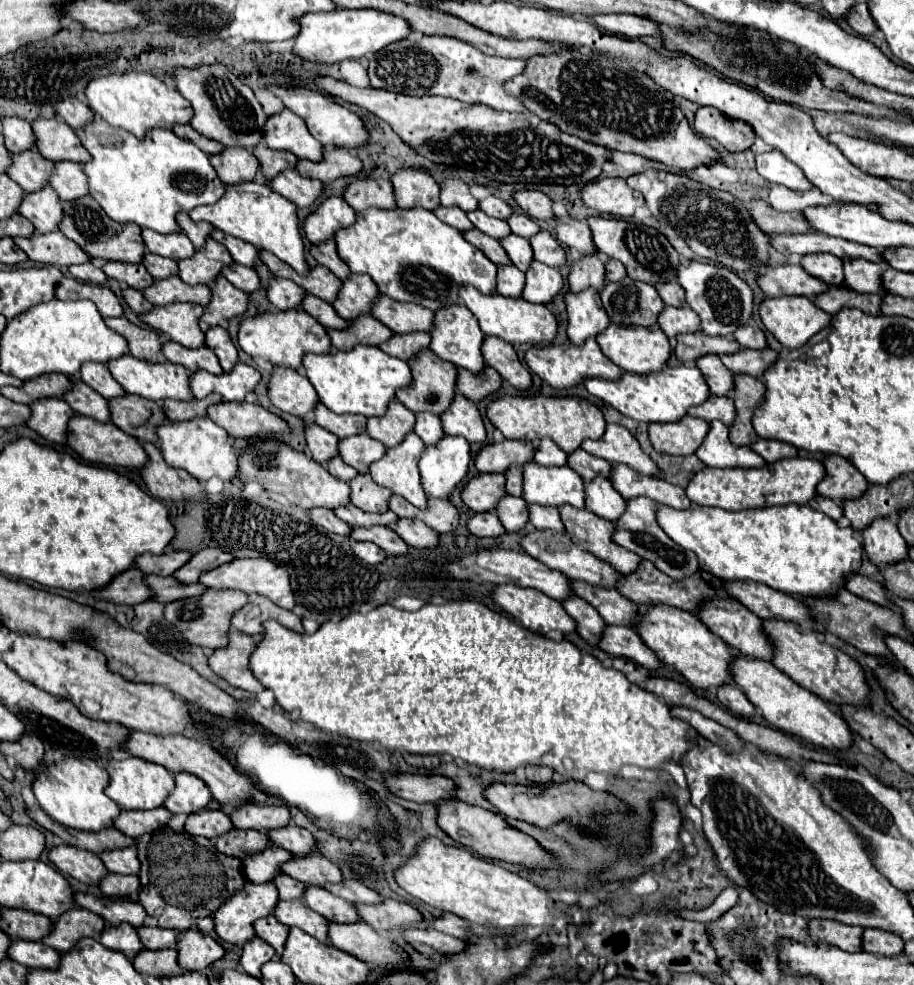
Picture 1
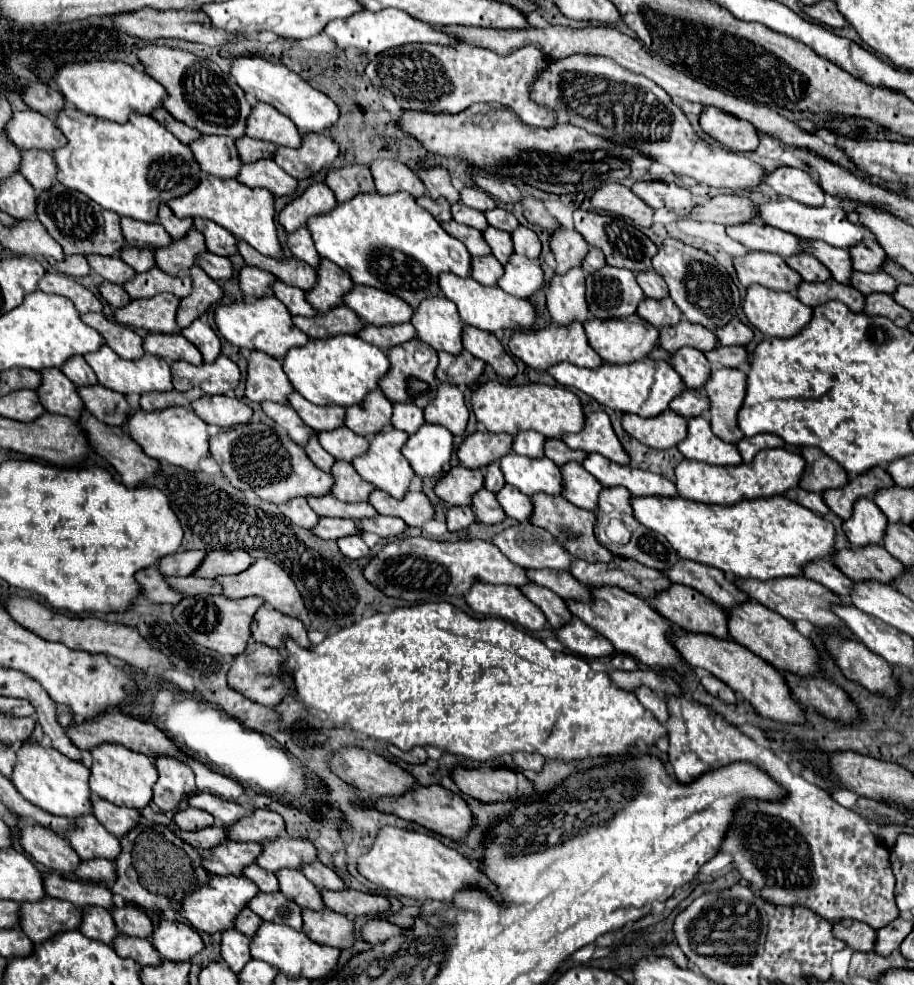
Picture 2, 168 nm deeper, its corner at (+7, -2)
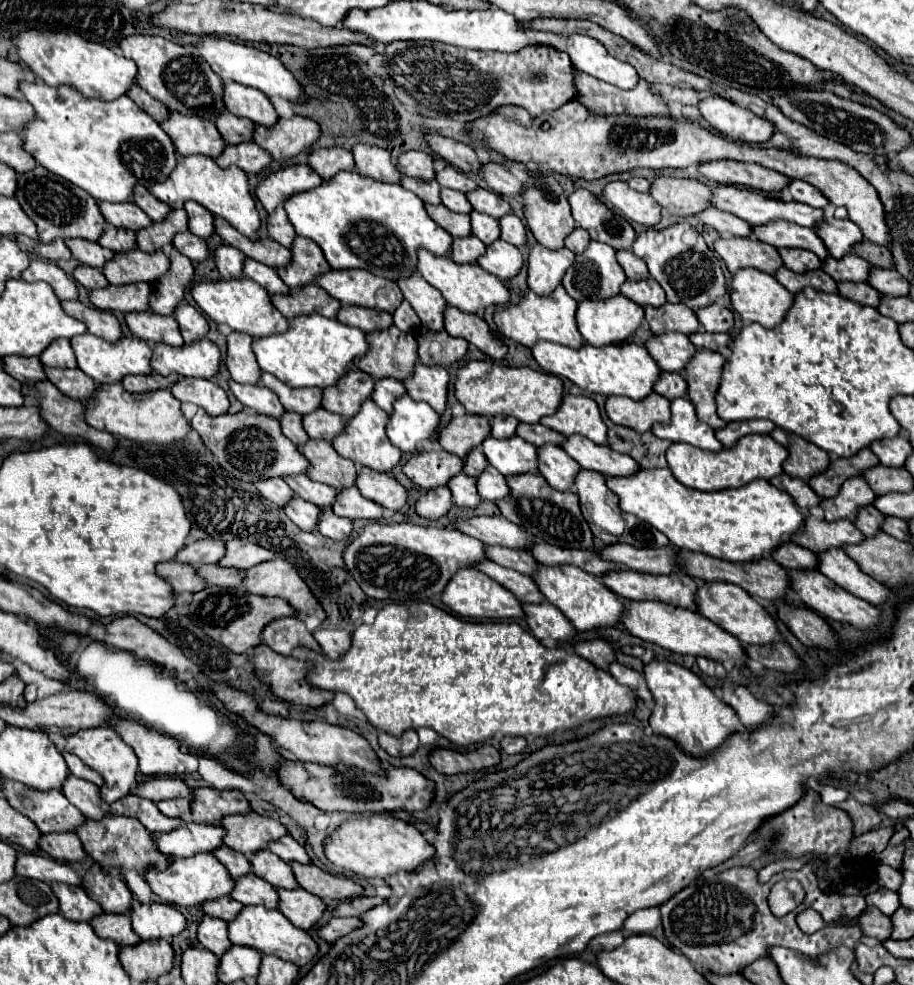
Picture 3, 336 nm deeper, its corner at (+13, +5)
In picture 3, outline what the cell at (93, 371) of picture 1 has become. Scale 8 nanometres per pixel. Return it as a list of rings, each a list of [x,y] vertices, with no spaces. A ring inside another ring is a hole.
[[[67,338],[53,340],[53,344],[43,350],[39,360],[45,366],[53,366],[53,368],[77,368],[77,360]]]

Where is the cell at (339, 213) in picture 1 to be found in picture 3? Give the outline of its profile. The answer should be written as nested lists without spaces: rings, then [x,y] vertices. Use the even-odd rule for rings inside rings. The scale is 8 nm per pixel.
[[[289,164],[277,172],[267,174],[255,188],[255,196],[267,212],[273,212],[289,196],[315,188],[321,184],[321,178],[309,164]]]

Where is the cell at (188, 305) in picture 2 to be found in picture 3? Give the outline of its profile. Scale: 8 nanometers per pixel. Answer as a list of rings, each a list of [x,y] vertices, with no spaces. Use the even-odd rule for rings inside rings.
[[[173,250],[169,260],[171,260],[171,268],[163,278],[159,278],[153,284],[153,292],[149,300],[149,308],[155,314],[163,314],[163,316],[173,314],[177,304],[183,300],[185,286],[193,278],[193,264],[187,256]]]

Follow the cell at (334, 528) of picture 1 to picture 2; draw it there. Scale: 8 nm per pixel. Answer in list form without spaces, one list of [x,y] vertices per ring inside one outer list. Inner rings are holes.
[[[291,499],[289,503],[281,505],[281,511],[299,527],[305,527],[305,529],[313,529],[313,525],[317,525],[317,519],[319,515],[309,507],[307,499]]]

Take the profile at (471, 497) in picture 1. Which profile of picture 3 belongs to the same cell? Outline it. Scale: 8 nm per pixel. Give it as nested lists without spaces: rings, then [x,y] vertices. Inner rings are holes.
[[[445,450],[413,454],[403,466],[403,474],[425,490],[445,486],[447,480],[457,476],[461,470],[463,470],[463,460]]]

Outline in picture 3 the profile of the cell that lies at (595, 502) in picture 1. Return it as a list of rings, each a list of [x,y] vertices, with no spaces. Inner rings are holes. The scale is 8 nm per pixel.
[[[543,444],[539,450],[539,472],[555,490],[573,490],[575,474],[581,470],[579,464],[565,454],[559,446]]]

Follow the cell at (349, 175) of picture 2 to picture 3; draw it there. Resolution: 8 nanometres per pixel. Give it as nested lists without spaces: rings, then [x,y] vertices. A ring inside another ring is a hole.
[[[317,148],[309,154],[309,166],[323,178],[329,180],[341,170],[353,170],[353,154],[345,148]]]

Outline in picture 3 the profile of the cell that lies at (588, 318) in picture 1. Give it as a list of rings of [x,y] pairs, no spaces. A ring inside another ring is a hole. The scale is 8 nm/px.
[[[535,244],[527,260],[527,284],[533,292],[545,296],[561,284],[565,270],[575,260],[575,254],[569,248],[549,250],[541,244]]]

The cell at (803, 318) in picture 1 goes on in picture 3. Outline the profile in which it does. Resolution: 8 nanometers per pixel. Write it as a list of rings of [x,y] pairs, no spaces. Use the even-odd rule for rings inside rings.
[[[741,268],[739,272],[735,272],[729,288],[731,288],[729,290],[731,292],[731,306],[739,312],[743,322],[757,322],[765,328],[777,326],[785,318],[787,310],[793,304],[793,294],[789,290],[779,286],[771,274],[755,270],[755,268]]]

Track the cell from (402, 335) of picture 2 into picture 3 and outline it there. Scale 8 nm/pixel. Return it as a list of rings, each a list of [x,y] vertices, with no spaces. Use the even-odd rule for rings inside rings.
[[[341,306],[337,312],[337,320],[349,326],[355,326],[363,332],[373,332],[373,330],[385,330],[393,324],[391,314],[363,308],[363,306]]]

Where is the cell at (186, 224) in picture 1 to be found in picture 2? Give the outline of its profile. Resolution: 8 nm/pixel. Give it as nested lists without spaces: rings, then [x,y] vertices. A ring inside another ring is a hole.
[[[161,205],[159,207],[159,223],[165,227],[165,231],[177,241],[181,239],[181,235],[187,235],[189,229],[193,227],[193,219],[191,217],[175,217],[173,211],[167,207],[167,205]]]

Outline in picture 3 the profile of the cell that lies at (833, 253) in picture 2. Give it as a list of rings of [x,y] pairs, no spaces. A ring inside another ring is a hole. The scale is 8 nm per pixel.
[[[775,220],[775,224],[763,224],[763,228],[753,228],[753,234],[757,240],[773,244],[775,248],[805,248],[815,252],[821,260],[829,256],[815,230],[791,224],[787,220]]]

